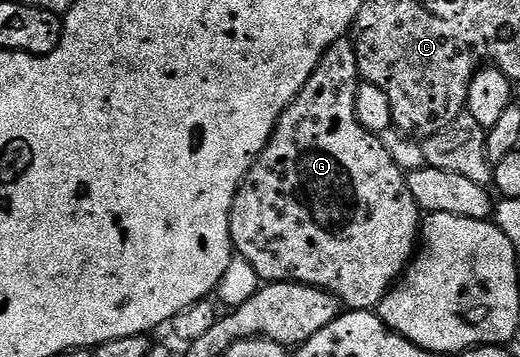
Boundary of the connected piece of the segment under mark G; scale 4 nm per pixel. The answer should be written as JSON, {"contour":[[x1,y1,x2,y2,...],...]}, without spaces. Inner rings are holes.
{"contour":[[342,39,331,43,331,47,323,55,319,67,311,75,311,79,307,79,303,91,299,91,297,98,283,111,267,147,254,160,252,167,249,168,249,174,238,187,229,216,229,234,233,240,234,250,251,263,251,267,255,269,262,282,294,281,300,285,313,285,316,289,327,290,330,295,341,302,346,310,368,309,373,311,388,295,389,290,405,272,409,262,413,260,415,246,419,241,423,214,418,209,415,199,411,199,405,170,400,169,393,162,391,155,380,142,378,134,362,127,355,115,355,95,360,81,361,72,352,40]]}

